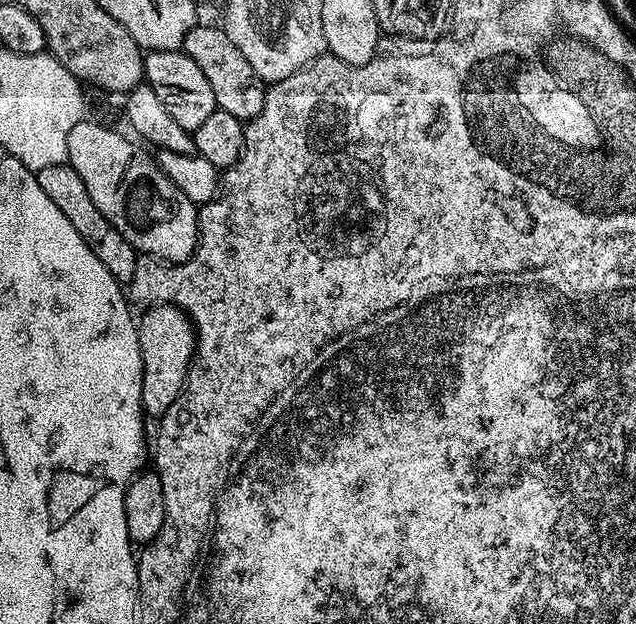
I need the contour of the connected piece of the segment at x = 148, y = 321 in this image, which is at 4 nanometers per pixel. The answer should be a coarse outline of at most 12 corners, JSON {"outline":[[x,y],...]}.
{"outline":[[176,305],[139,318],[142,407],[159,419],[184,390],[196,327]]}

